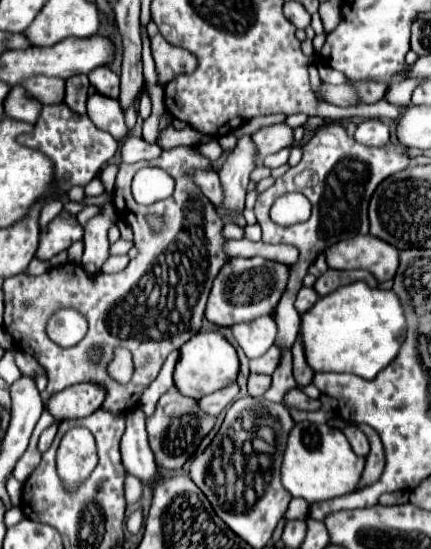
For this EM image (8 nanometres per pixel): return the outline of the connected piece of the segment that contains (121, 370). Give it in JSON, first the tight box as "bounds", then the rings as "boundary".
{"bounds":[108,348,133,383],"boundary":[[[115,348],[113,360],[108,365],[108,373],[119,383],[130,381],[133,373],[133,360],[131,352],[127,352],[127,348]]]}

